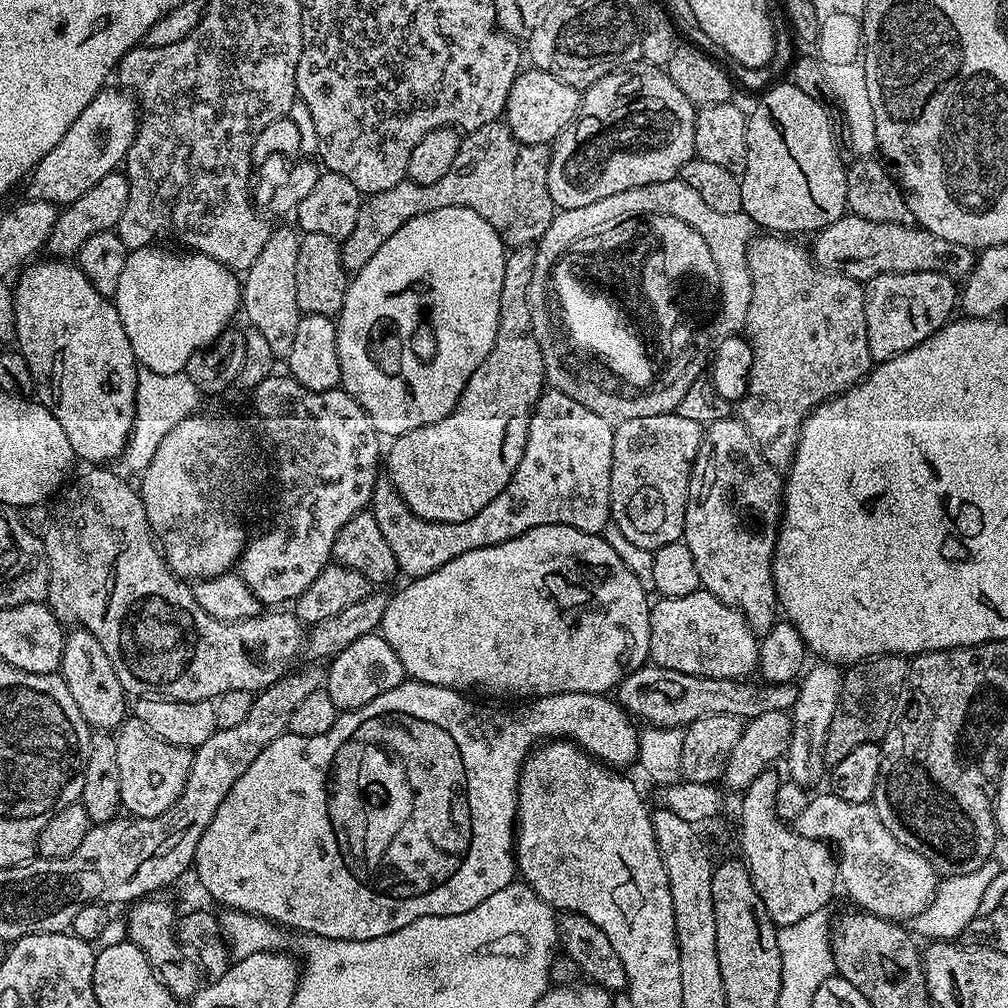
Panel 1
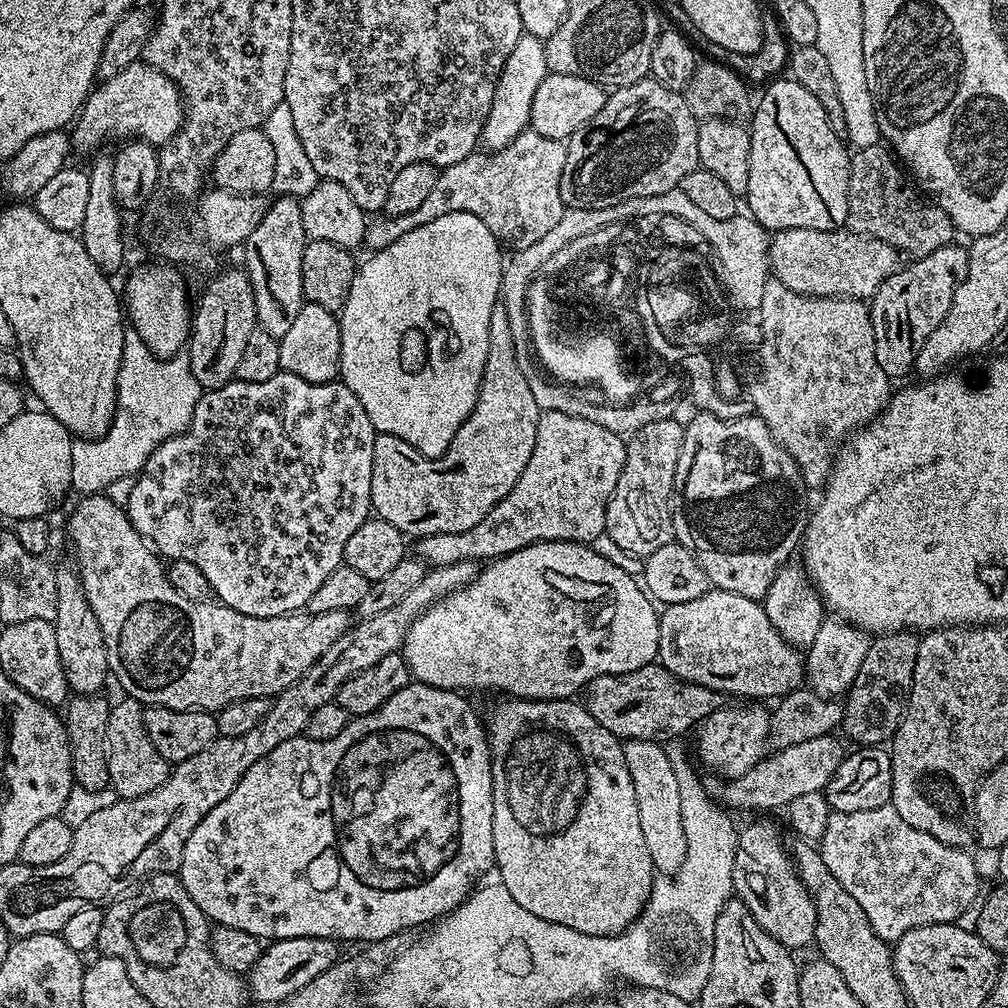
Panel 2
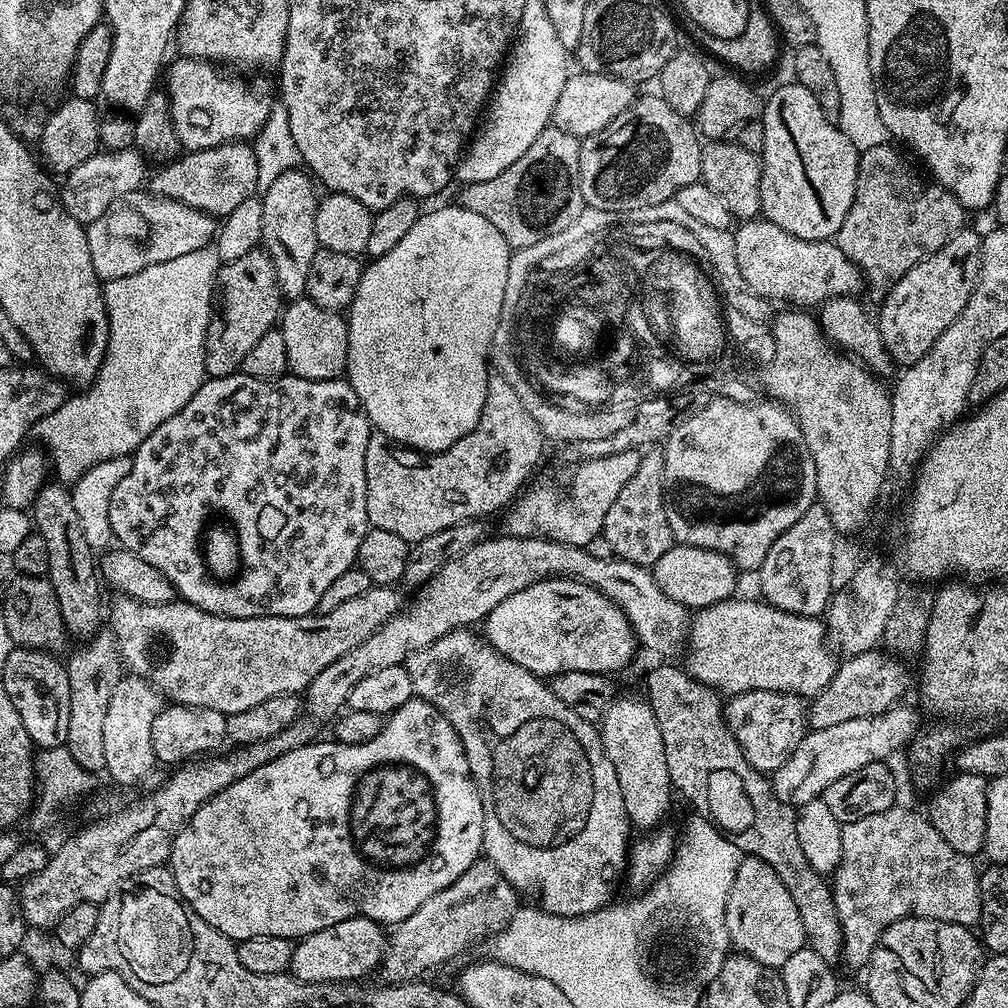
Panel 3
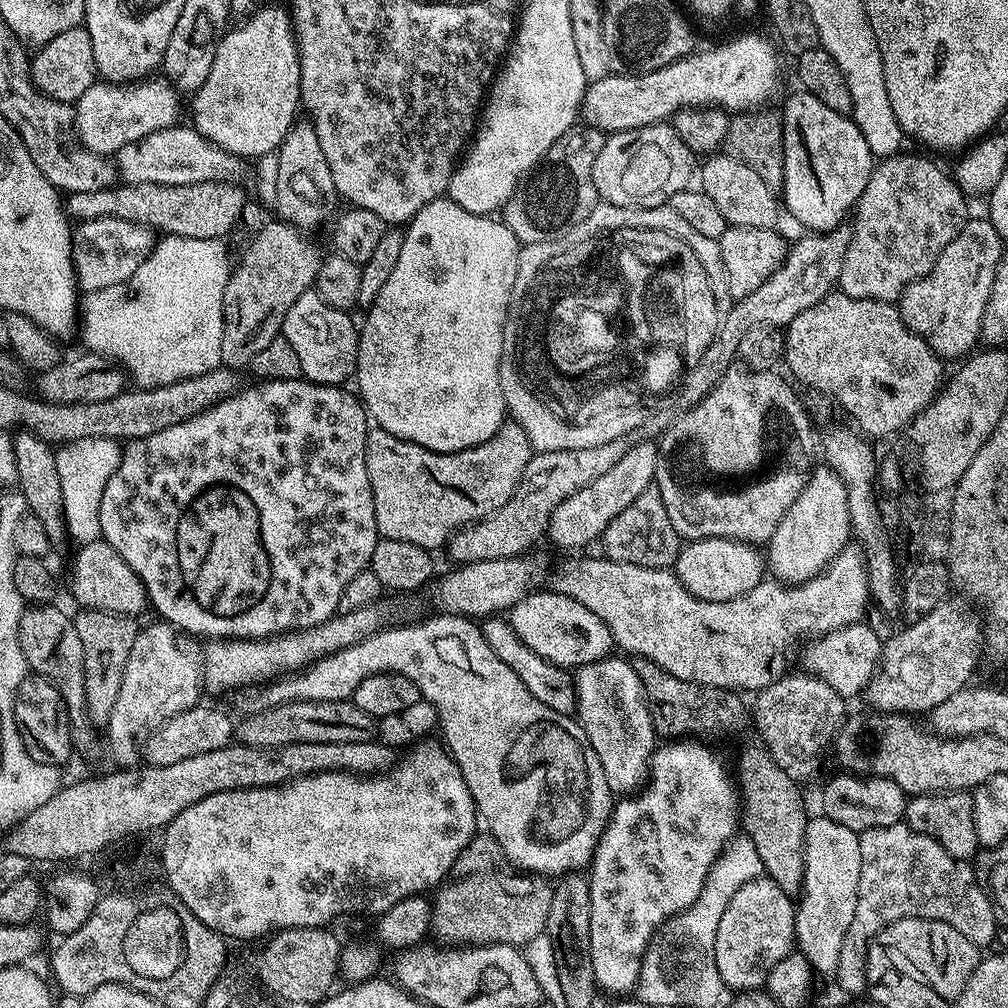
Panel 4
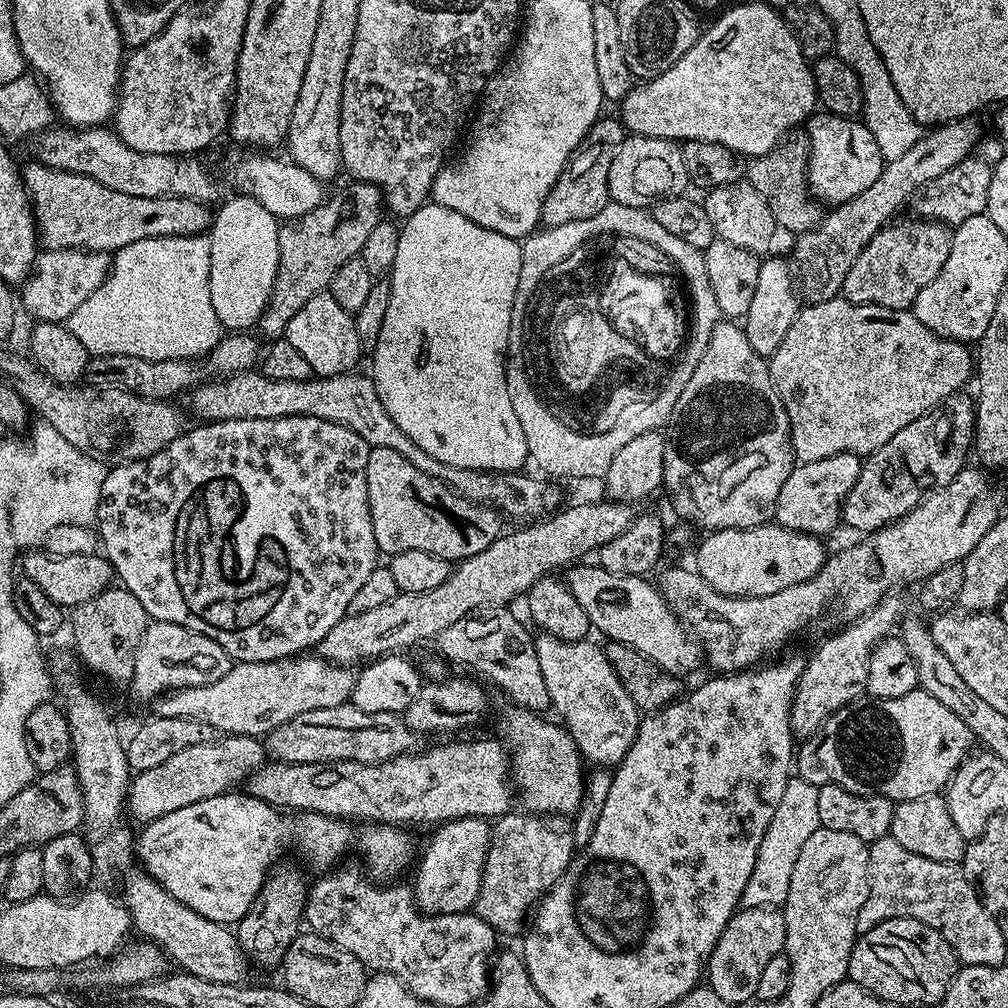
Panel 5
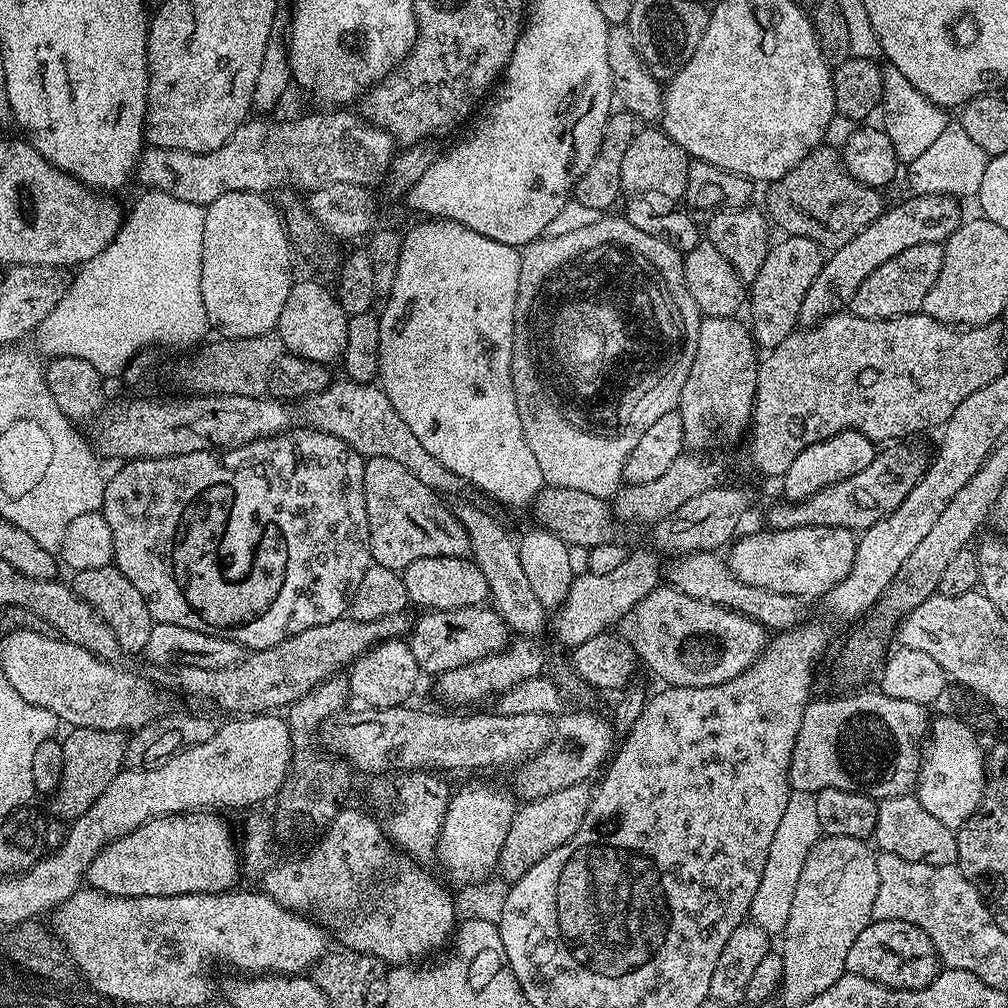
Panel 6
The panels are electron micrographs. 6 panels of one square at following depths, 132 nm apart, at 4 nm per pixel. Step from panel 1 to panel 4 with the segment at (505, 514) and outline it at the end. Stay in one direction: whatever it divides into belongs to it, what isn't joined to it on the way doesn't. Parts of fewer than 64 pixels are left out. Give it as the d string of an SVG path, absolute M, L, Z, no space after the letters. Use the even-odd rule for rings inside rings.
M648 440L641 444L640 441L633 443L624 457L609 472L602 474L602 478L578 490L578 494L566 498L566 502L558 506L558 510L554 510L548 523L547 539L552 539L560 548L576 550L582 550L586 542L601 539L606 526L610 526L610 522L614 522L614 518L618 518L618 514L622 514L622 510L626 510L626 506L630 506L630 502L634 502L634 498L638 498L642 490L653 487L659 457L660 449L653 441L652 444Z

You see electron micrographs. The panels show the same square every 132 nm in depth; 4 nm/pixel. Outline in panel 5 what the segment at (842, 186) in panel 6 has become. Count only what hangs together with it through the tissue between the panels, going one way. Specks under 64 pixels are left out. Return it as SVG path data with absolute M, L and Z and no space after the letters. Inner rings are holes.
M796 130L787 138L780 141L779 145L772 151L762 154L761 156L751 157L746 164L746 180L747 183L754 186L754 190L758 190L758 194L762 194L762 198L766 198L766 206L770 206L770 214L774 214L777 229L784 228L791 234L799 234L808 232L811 228L816 227L822 219L821 205L815 196L810 194L808 186L808 133L804 130Z

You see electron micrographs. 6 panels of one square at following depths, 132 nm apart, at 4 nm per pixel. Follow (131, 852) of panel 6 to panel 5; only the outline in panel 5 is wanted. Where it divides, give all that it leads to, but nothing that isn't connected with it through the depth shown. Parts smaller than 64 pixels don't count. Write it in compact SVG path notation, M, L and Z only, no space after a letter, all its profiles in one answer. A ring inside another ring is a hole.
M244 790L223 792L214 798L202 798L190 806L182 806L182 810L174 810L170 814L162 814L162 818L154 818L139 829L138 839L134 844L134 852L148 875L153 876L167 892L174 894L178 902L190 906L202 918L213 920L219 924L235 925L250 910L258 890L264 885L274 861L276 852L292 847L300 852L300 856L308 864L313 864L320 870L328 870L337 863L339 856L344 856L355 842L364 855L363 867L367 875L376 882L392 882L396 876L412 860L412 840L407 831L396 826L378 824L368 826L365 832L356 832L351 823L335 816L323 816L317 812L297 811L295 814L285 814L281 809L262 802L248 795Z

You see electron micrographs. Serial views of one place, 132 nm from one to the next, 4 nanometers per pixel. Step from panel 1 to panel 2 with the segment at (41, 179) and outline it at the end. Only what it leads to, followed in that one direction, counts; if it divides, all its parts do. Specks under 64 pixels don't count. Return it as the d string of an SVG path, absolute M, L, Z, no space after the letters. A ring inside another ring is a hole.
M138 59L126 66L114 78L101 80L88 93L70 132L73 149L88 152L100 148L115 136L139 138L153 146L163 146L180 133L184 127L184 102L180 89L162 70Z

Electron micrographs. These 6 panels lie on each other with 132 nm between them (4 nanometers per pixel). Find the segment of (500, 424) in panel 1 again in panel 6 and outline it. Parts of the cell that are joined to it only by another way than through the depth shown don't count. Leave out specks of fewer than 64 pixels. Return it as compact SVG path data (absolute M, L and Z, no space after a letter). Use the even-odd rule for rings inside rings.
M367 457L364 462L364 493L370 550L375 563L403 573L404 568L410 566L410 562L418 562L418 558L469 555L470 538L458 522L455 511L447 508L437 493L422 486L402 462Z

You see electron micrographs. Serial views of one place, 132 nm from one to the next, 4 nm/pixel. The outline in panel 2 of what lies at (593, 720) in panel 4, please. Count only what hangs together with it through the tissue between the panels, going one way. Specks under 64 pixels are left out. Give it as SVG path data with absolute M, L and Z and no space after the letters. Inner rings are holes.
M624 740L623 745L624 757L626 758L626 770L630 770L630 778L634 782L634 798L638 798L638 822L642 826L642 839L646 842L646 850L650 850L650 862L657 873L674 873L680 869L686 856L686 846L688 845L686 830L682 830L682 805L680 804L678 795L678 774L674 770L674 766L670 766L670 758L668 757L668 753L663 743L654 740Z

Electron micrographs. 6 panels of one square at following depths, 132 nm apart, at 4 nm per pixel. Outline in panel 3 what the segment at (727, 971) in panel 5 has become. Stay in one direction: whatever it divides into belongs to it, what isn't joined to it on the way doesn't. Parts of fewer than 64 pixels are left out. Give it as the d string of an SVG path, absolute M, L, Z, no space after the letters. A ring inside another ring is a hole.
M744 856L741 859L727 899L726 924L729 943L739 953L769 968L783 967L791 955L807 943L805 923L802 922L801 911L795 905L794 898L790 897L790 892L773 868L756 856Z

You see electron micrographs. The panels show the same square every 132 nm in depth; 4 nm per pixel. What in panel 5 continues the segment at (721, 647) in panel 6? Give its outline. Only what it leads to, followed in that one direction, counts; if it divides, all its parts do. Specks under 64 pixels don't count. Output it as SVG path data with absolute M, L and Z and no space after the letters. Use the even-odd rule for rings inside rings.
M573 563L567 569L566 583L574 598L578 598L578 606L586 610L588 623L595 631L597 628L609 641L638 650L671 676L687 677L687 672L702 664L699 640L674 615L659 587L653 581L651 584L651 579L610 574L610 570L601 568L599 563L588 563Z

